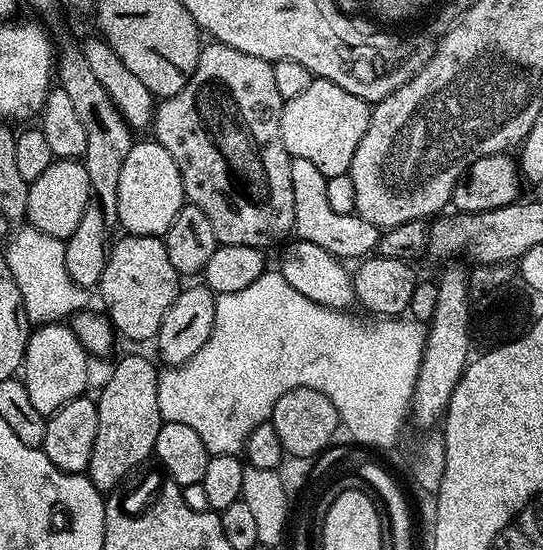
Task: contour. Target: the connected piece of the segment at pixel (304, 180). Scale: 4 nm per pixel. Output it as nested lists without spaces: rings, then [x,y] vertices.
[[[290,158],[291,193],[295,196],[295,221],[293,231],[297,239],[319,245],[327,253],[342,261],[360,261],[372,256],[377,251],[377,242],[382,237],[382,228],[371,225],[371,221],[363,221],[357,214],[335,213],[327,201],[326,177],[311,165],[311,161]]]

